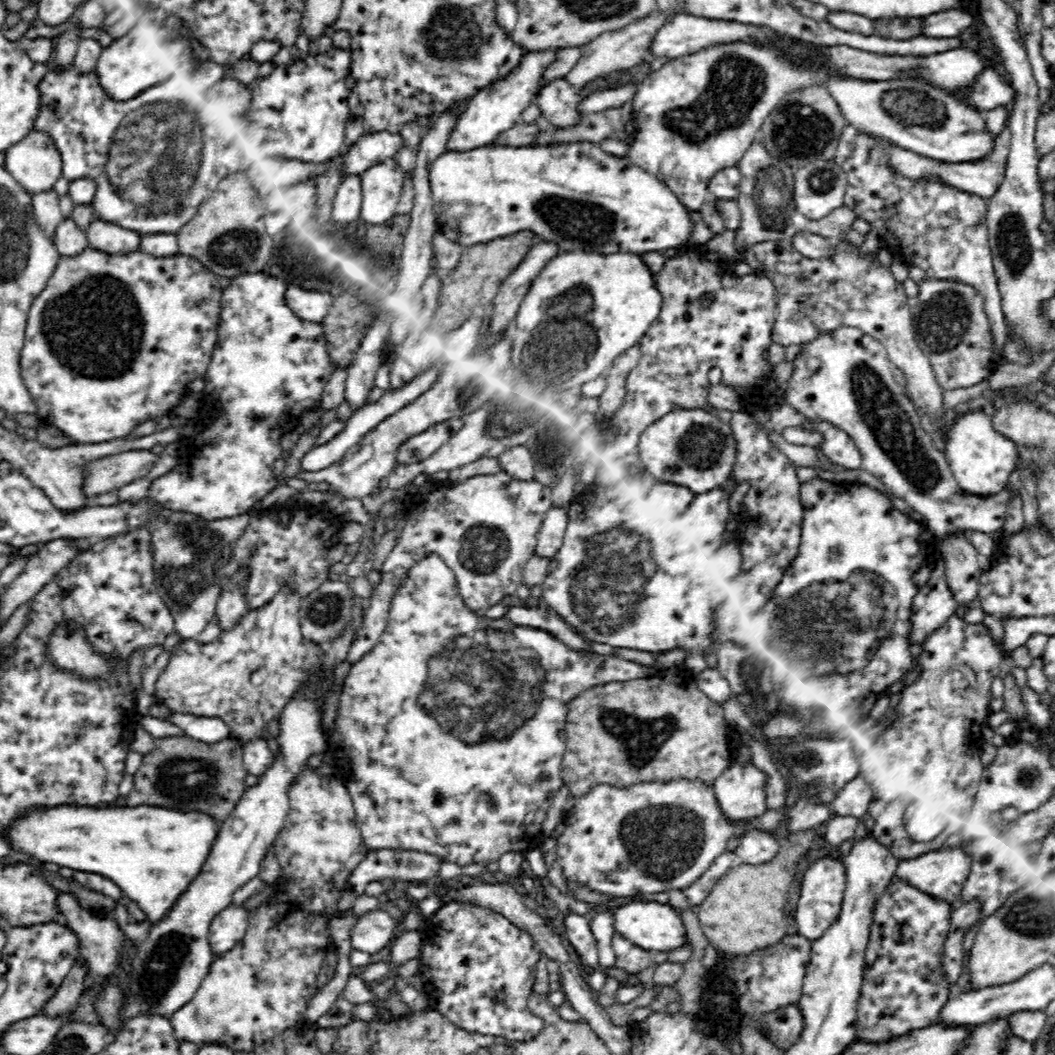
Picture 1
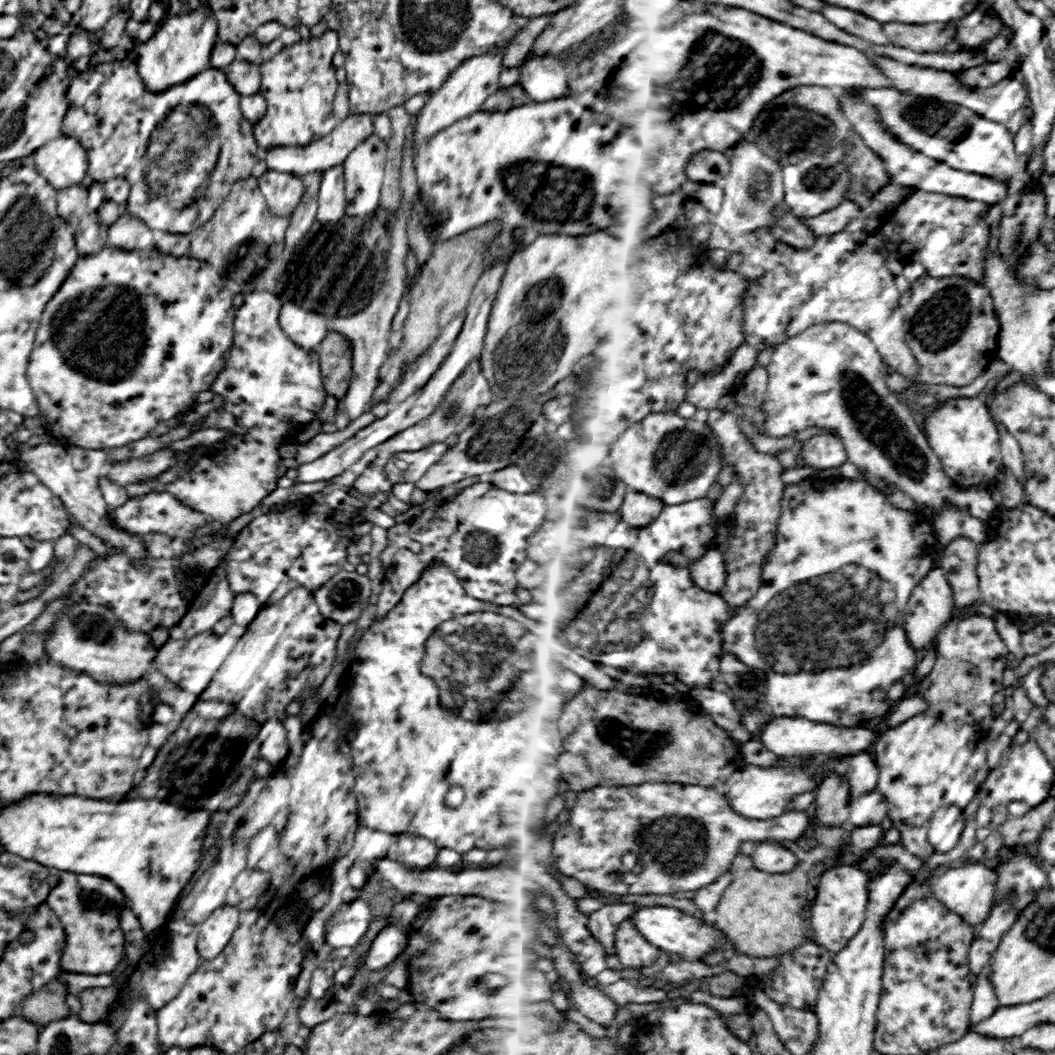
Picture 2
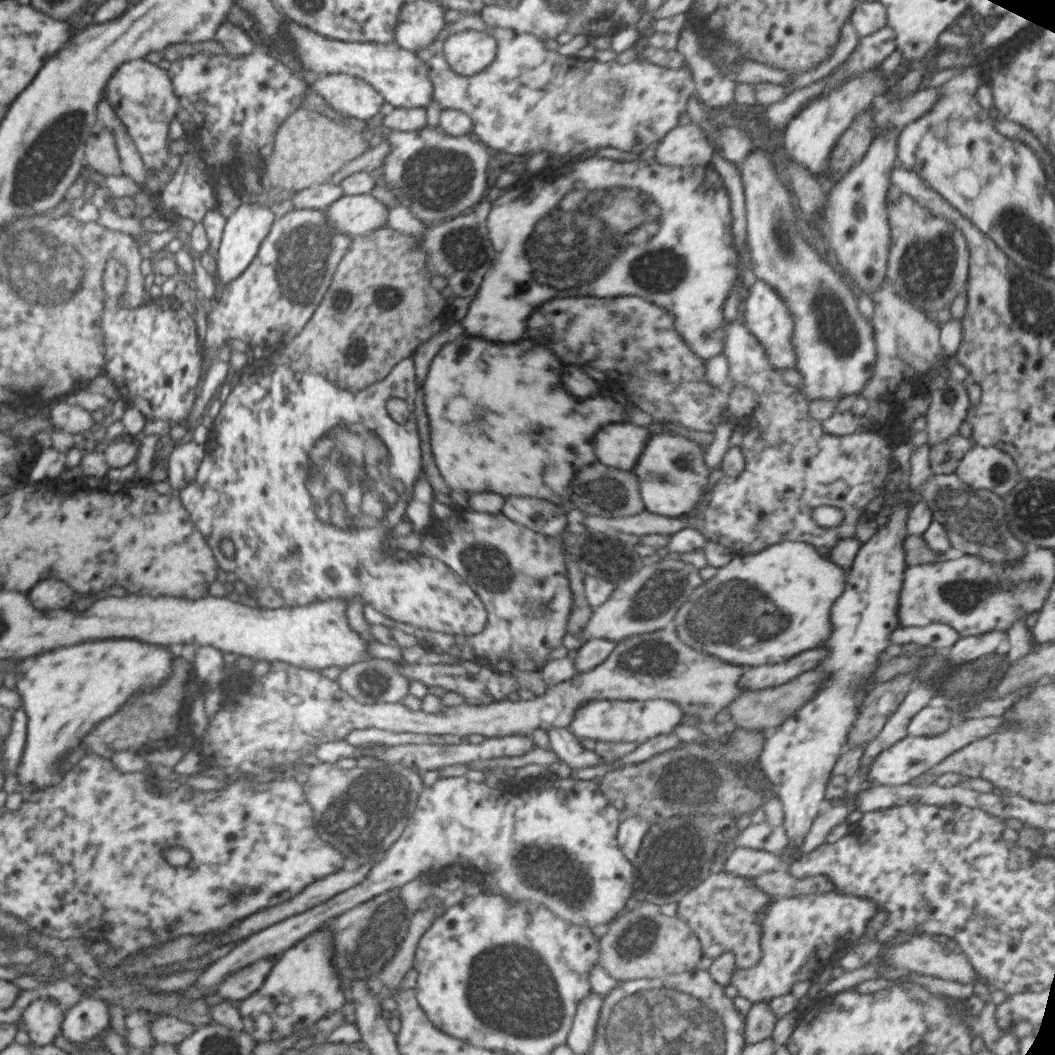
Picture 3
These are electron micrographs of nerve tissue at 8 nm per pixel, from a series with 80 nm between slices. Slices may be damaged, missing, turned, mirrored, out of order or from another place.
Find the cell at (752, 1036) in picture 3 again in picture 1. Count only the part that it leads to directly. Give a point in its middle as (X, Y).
(233, 99)

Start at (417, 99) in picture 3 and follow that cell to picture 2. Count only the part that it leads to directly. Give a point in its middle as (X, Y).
(845, 1007)

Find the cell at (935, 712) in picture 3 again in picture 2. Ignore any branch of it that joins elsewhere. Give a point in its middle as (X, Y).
(542, 78)

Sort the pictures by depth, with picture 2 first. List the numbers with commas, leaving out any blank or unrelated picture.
2, 1, 3

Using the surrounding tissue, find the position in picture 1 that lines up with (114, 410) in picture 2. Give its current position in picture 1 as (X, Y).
(106, 408)

